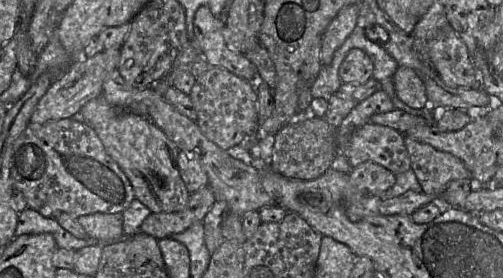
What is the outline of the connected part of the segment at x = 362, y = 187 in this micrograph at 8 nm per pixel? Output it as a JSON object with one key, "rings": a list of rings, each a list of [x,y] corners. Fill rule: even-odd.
{"rings":[[[365,162],[348,173],[349,180],[358,190],[374,196],[386,196],[396,182],[396,175],[387,168]]]}

